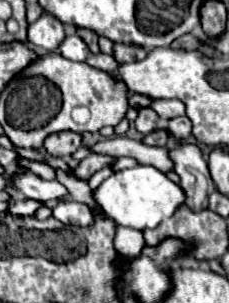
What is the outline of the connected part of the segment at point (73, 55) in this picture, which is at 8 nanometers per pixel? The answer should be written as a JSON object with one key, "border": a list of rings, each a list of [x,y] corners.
{"border":[[[69,33],[69,35],[65,37],[65,41],[61,43],[59,51],[61,51],[63,57],[67,57],[67,59],[71,59],[71,61],[85,61],[85,59],[89,57],[89,47],[87,47],[85,41],[83,41],[79,35],[75,35],[75,33]]]}

